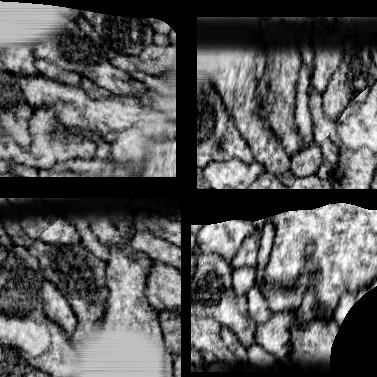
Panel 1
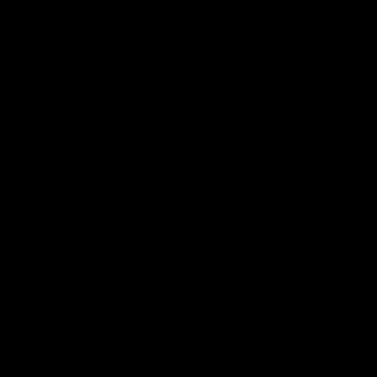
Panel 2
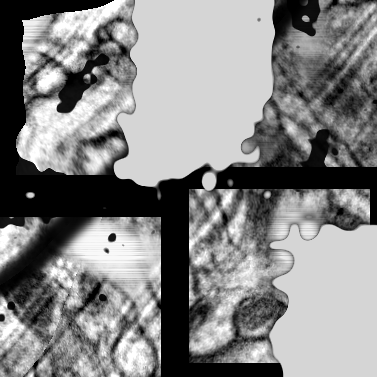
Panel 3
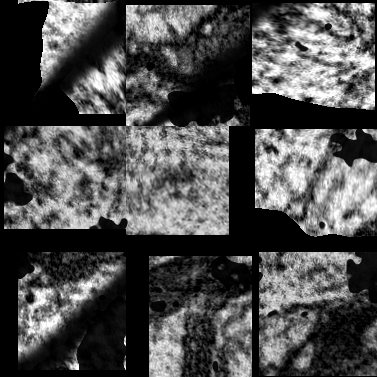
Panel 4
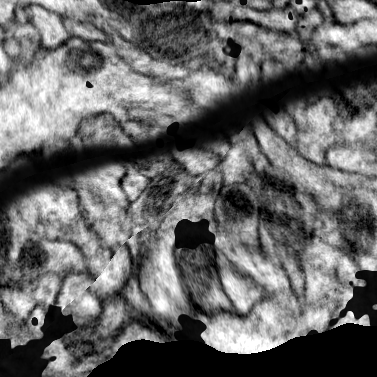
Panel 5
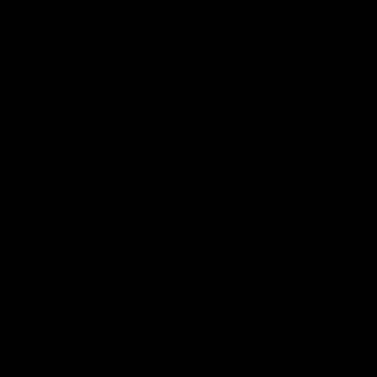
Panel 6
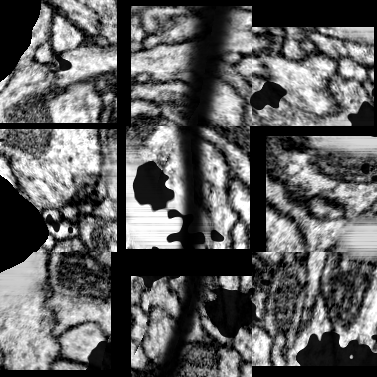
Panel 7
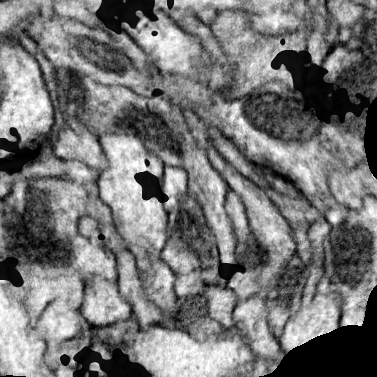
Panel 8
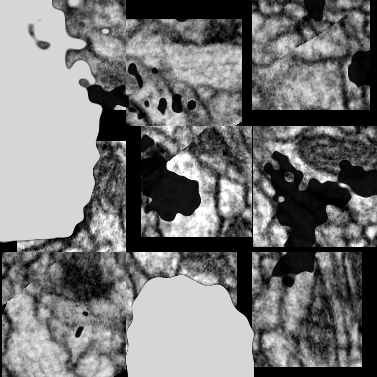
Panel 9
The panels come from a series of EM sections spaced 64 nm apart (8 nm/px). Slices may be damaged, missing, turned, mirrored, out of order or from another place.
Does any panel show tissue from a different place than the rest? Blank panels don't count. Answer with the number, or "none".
4

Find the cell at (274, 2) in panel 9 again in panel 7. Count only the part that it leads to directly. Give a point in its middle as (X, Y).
(300, 44)

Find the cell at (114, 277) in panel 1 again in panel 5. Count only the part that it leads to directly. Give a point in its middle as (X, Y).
(331, 273)

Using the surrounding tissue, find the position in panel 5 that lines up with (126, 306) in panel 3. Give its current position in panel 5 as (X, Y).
(69, 253)

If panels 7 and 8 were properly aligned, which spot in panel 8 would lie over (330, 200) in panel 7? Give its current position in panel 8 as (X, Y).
(273, 166)

